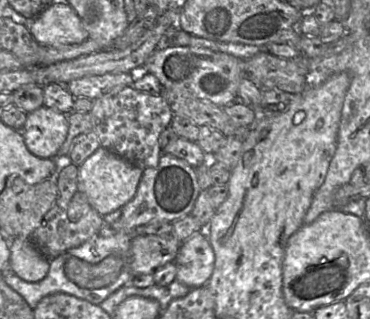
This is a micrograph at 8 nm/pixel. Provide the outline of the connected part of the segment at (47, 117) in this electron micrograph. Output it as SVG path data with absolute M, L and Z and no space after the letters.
M43 105L27 114L20 131L26 147L33 155L53 159L59 154L68 130L68 115Z

